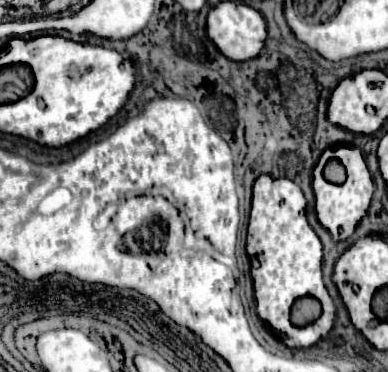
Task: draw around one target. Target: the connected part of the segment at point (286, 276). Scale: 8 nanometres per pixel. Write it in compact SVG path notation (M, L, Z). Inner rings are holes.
M267 174L255 180L247 224L247 254L253 256L251 278L257 314L289 348L309 348L317 344L333 328L335 320L335 306L321 276L321 240L309 226L305 208L305 196L293 180L271 178ZM301 296L313 296L323 304L323 314L303 328L289 320L289 308Z

